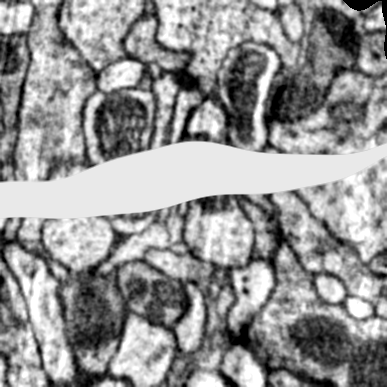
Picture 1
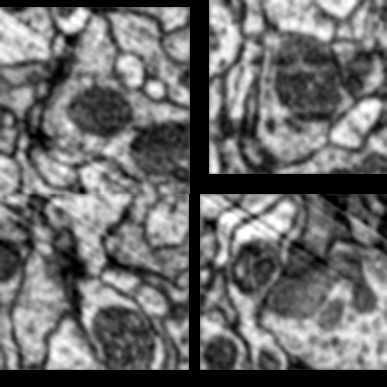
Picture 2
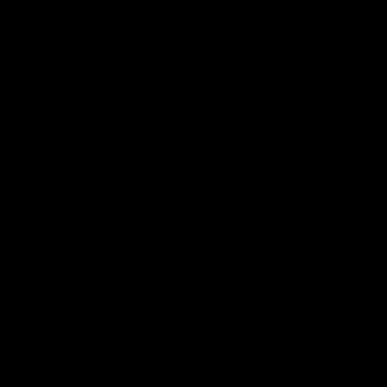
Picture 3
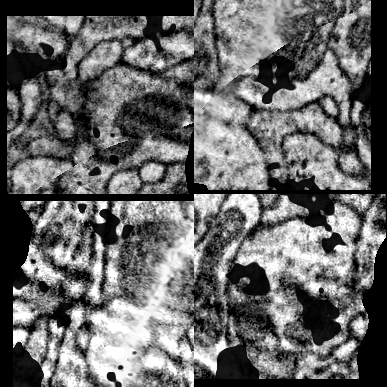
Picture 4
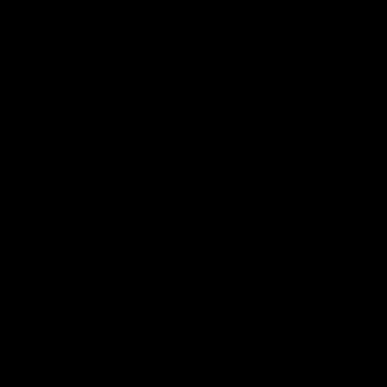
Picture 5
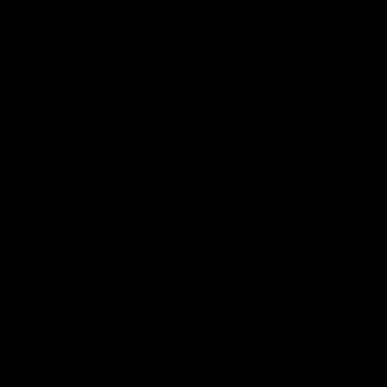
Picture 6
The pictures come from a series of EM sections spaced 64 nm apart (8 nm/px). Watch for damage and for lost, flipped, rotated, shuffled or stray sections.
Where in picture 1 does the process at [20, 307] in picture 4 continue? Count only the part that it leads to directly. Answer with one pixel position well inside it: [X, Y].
[47, 313]

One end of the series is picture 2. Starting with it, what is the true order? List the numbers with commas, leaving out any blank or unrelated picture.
2, 4, 1

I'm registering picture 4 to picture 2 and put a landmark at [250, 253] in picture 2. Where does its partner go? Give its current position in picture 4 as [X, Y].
[197, 326]

